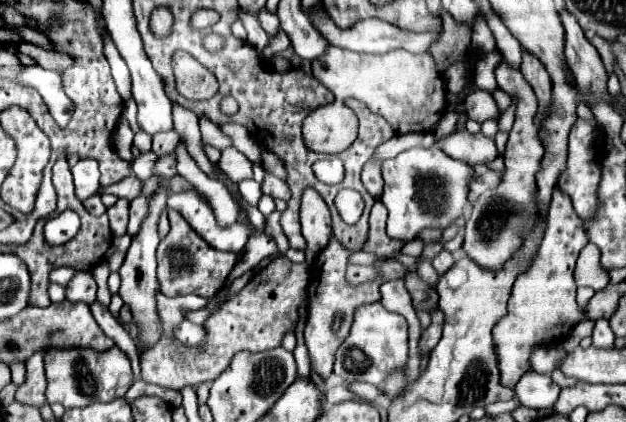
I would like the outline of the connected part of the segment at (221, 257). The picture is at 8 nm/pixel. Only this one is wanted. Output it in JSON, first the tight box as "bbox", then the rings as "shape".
{"bbox":[157,209,239,299],"shape":[[[169,209],[169,221],[171,221],[171,231],[165,239],[161,239],[159,253],[157,253],[159,255],[157,279],[159,279],[161,293],[167,293],[169,297],[193,293],[193,295],[211,299],[217,291],[225,287],[229,273],[239,261],[239,255],[213,253],[213,249],[189,227],[183,215],[177,213],[175,209]]]}

